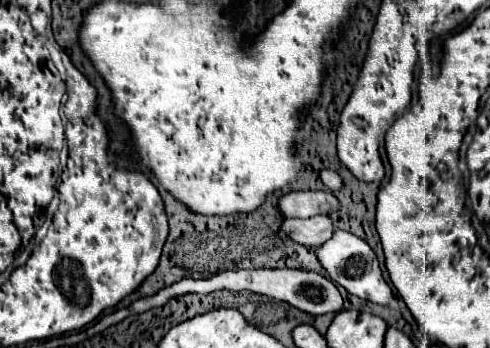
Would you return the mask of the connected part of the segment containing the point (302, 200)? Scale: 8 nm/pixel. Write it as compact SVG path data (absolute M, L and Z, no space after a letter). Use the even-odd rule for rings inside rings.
M291 191L281 197L279 209L285 217L331 215L339 209L339 199L331 191Z

